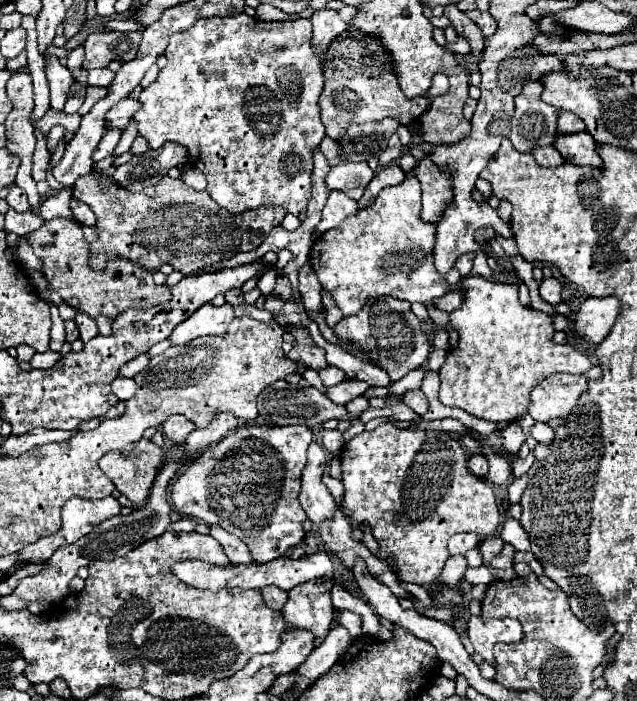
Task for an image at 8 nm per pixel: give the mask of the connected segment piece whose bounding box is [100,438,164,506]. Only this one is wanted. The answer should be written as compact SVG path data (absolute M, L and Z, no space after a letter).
M142 438L132 458L124 458L120 452L108 452L100 458L100 470L114 482L114 486L134 504L144 504L158 468L162 468L164 452L152 440Z

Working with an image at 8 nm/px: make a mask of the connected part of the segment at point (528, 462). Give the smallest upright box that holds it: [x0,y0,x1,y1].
[512,453,535,477]

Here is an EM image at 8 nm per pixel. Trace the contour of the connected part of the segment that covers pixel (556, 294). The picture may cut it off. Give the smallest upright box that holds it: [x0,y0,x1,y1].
[540,278,564,306]

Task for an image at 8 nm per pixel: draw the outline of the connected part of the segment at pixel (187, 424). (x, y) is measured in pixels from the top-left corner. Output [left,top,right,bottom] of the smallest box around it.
[162,416,196,444]

